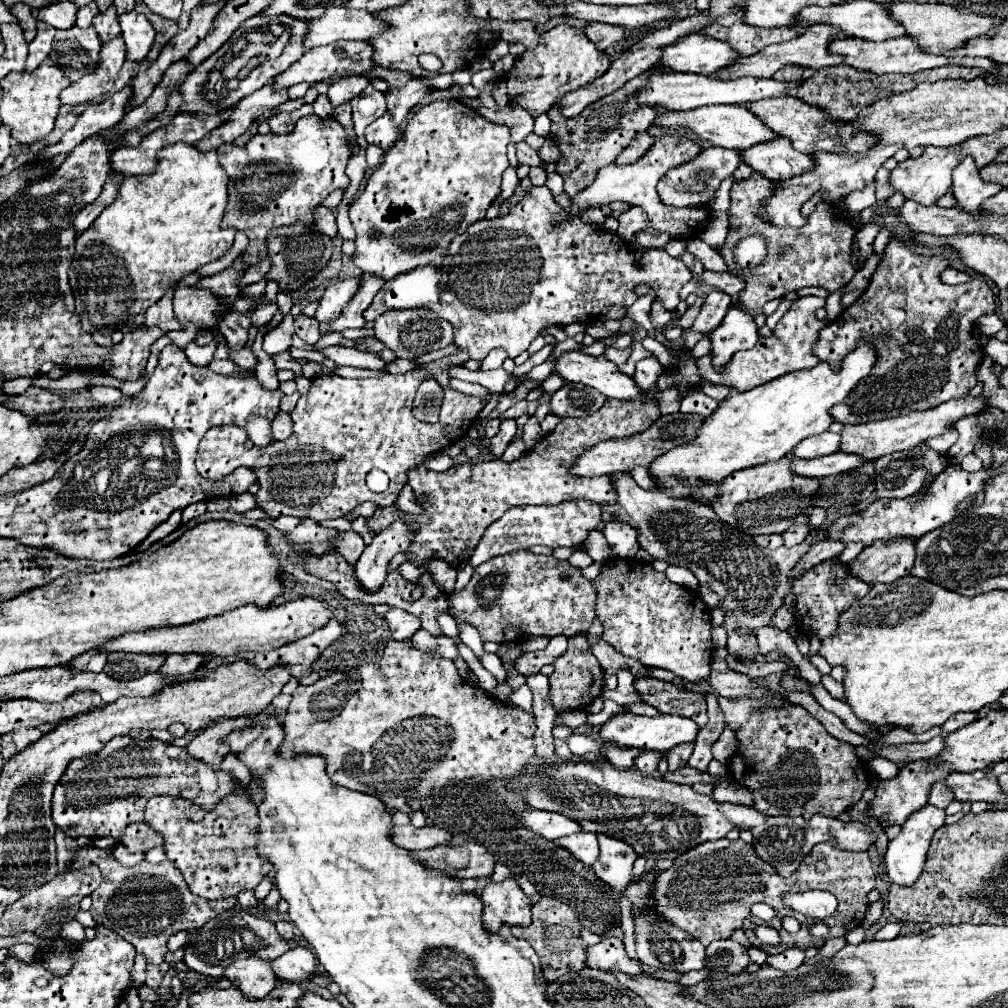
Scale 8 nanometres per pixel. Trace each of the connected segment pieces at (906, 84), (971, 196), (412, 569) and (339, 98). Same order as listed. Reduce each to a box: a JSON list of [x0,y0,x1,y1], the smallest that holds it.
[[796,64,914,120],[952,158,1002,214],[400,561,430,582],[328,76,368,106]]

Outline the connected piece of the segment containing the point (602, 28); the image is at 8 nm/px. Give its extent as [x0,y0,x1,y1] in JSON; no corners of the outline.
[586,24,626,52]

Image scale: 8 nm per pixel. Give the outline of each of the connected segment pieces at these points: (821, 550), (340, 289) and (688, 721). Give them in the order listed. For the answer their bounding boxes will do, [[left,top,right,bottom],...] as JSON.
[[790,538,846,580],[314,278,360,322],[600,714,698,752]]

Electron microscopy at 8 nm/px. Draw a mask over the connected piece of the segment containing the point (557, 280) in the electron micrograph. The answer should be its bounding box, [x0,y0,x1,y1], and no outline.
[364,186,692,362]

